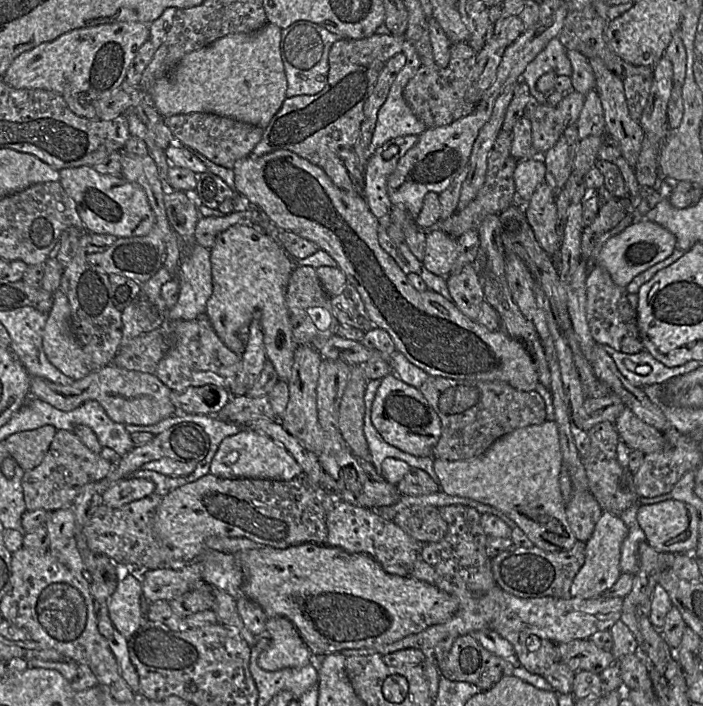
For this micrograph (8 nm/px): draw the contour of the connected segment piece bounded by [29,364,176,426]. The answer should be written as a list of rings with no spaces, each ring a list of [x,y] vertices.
[[[110,364],[68,385],[31,376],[29,394],[62,411],[74,410],[86,401],[94,400],[114,422],[148,426],[175,415],[176,408],[170,400],[172,392],[155,374],[127,370]]]

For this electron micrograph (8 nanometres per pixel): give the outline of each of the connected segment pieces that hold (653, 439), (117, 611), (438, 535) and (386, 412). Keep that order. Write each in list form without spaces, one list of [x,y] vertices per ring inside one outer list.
[[[625,408],[614,421],[614,427],[620,441],[627,447],[643,453],[653,453],[666,448],[664,434],[655,427],[640,420],[633,412]]]
[[[129,574],[118,580],[108,601],[108,615],[113,626],[124,637],[129,637],[147,618],[148,603],[143,596],[141,578]]]
[[[412,506],[399,511],[393,521],[423,544],[438,542],[447,532],[447,524],[440,510],[435,506]]]
[[[394,373],[381,379],[371,406],[370,418],[387,443],[414,456],[431,457],[441,435],[440,418],[423,394]]]

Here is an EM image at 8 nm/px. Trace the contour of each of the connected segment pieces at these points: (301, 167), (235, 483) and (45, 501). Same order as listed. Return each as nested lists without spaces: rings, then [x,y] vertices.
[[[277,150],[262,156],[250,155],[235,163],[232,168],[234,174],[234,189],[243,196],[249,205],[257,207],[265,216],[265,218],[277,229],[293,232],[307,240],[313,242],[319,249],[325,251],[333,258],[337,267],[345,274],[347,283],[351,284],[359,293],[366,310],[366,313],[374,327],[384,329],[389,333],[395,344],[396,350],[399,351],[412,364],[424,370],[429,376],[441,376],[454,380],[470,380],[470,381],[503,381],[511,385],[517,390],[530,392],[535,391],[538,384],[538,375],[531,357],[523,346],[523,344],[509,337],[503,330],[491,332],[485,327],[479,325],[476,321],[468,319],[450,300],[444,298],[435,291],[418,291],[408,281],[407,275],[398,266],[396,261],[385,252],[378,241],[378,219],[370,211],[363,193],[344,190],[338,188],[325,171],[318,165],[312,164],[301,156],[287,150]]]
[[[303,473],[288,481],[249,478],[228,480],[207,474],[193,483],[173,490],[165,497],[161,496],[161,503],[153,512],[152,526],[157,537],[171,547],[183,563],[199,558],[206,549],[206,538],[213,535],[247,538],[260,547],[277,549],[307,542],[326,544],[325,494]]]
[[[59,429],[43,461],[24,472],[21,485],[27,511],[71,508],[81,488],[107,477],[116,464],[92,452],[72,431]]]

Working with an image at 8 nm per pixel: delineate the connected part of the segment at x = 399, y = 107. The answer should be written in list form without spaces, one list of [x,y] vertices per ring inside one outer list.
[[[404,37],[402,53],[406,62],[395,78],[388,96],[378,111],[377,121],[370,143],[370,157],[387,141],[396,137],[419,136],[427,127],[414,115],[403,97],[403,90],[415,76],[421,61],[414,46]]]

